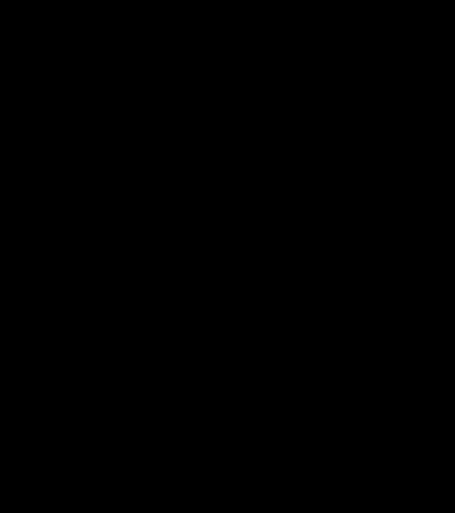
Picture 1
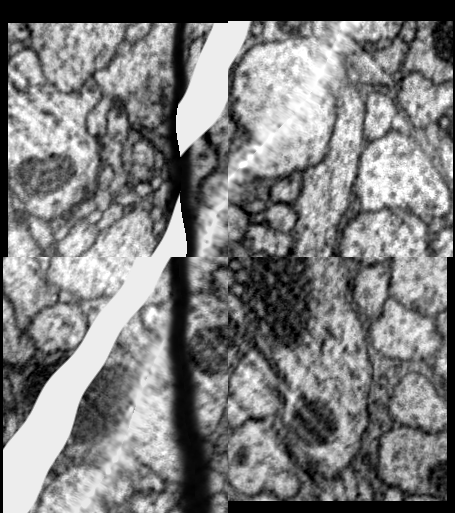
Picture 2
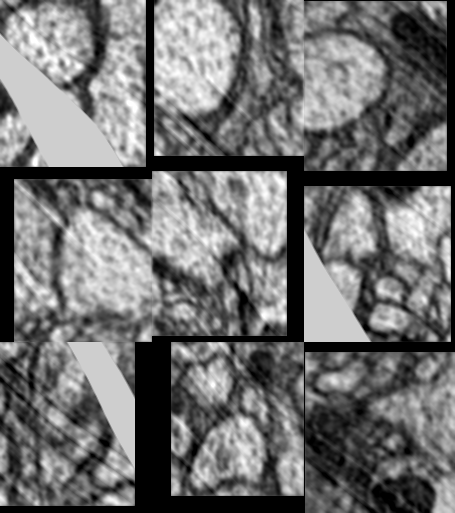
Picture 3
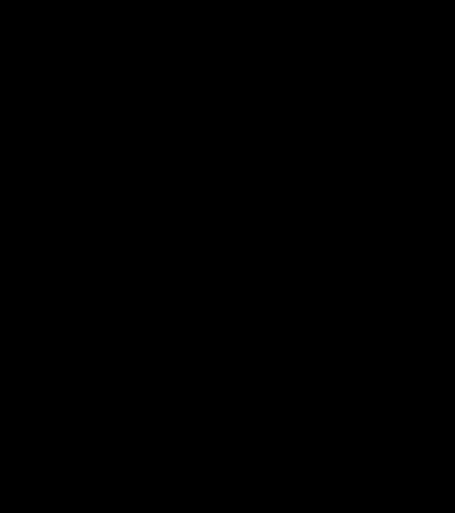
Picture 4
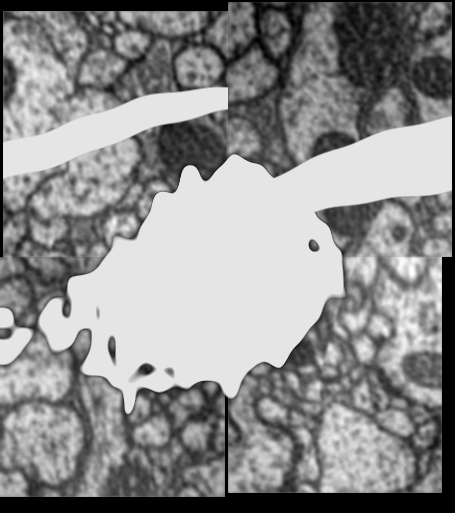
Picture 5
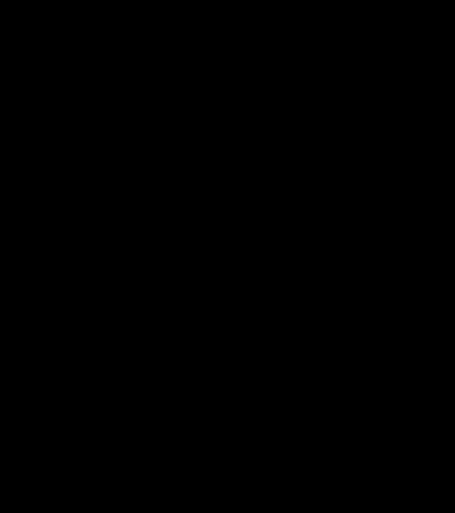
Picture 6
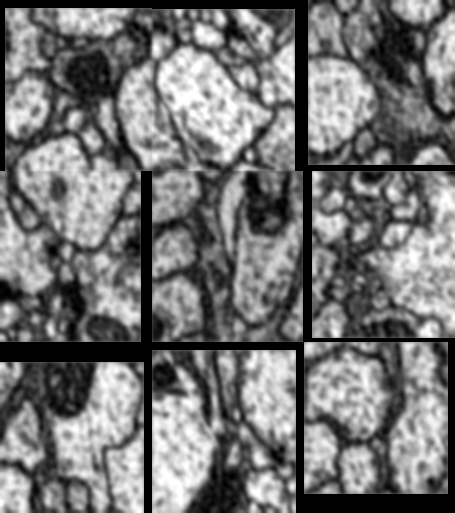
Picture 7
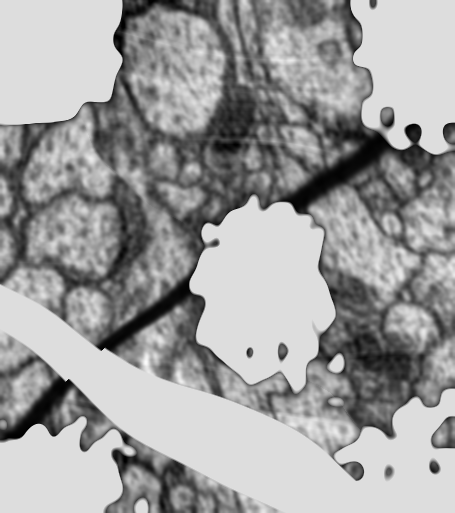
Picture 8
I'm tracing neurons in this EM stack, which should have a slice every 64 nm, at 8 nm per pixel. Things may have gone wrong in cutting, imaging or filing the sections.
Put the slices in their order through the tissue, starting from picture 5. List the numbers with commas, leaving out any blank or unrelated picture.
5, 2, 3, 7, 8

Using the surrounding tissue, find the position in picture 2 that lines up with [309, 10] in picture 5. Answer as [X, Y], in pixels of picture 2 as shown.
[337, 264]

